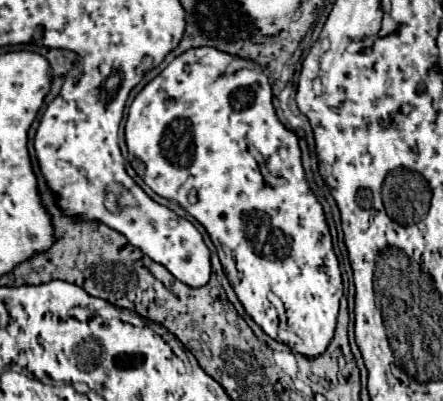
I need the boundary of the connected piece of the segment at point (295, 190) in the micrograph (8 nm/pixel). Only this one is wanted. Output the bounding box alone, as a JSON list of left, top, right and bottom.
[126,47,342,357]

